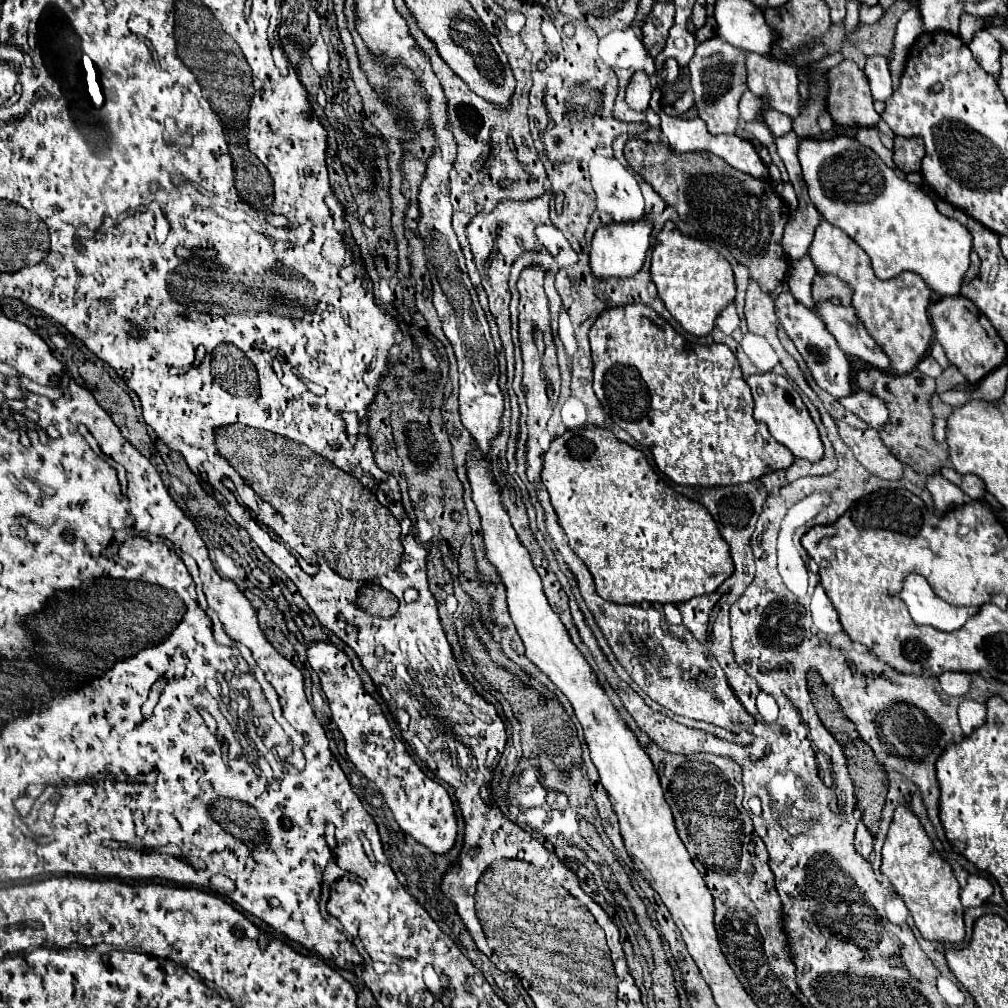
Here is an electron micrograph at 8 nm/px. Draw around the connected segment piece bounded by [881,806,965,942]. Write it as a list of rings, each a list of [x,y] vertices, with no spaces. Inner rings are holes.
[[[899,806],[895,810],[887,840],[883,844],[881,874],[891,882],[895,892],[903,898],[909,908],[915,926],[925,940],[939,942],[963,942],[963,906],[959,902],[959,882],[955,880],[951,866],[935,852],[931,840],[927,838],[917,816],[907,808]]]

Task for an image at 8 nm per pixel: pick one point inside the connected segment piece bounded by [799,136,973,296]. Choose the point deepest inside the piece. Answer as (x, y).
(898, 226)

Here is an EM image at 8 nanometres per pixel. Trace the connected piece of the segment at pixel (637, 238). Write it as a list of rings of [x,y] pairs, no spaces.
[[[637,220],[631,224],[607,224],[601,226],[591,242],[591,252],[589,252],[589,266],[595,278],[631,278],[635,276],[645,260],[647,248],[649,248],[649,234],[651,234],[651,222],[647,220]]]

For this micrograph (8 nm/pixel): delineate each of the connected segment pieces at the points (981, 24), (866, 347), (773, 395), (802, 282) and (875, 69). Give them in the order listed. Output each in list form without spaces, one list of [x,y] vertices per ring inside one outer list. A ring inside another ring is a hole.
[[[963,14],[961,16],[961,24],[959,24],[959,36],[965,44],[969,44],[975,36],[975,32],[983,30],[985,28],[985,20],[983,18],[977,18],[977,16],[971,16],[971,14]]]
[[[829,301],[818,303],[817,314],[825,322],[827,330],[837,340],[839,348],[849,356],[855,356],[875,368],[889,370],[889,358],[867,334],[865,326],[857,320],[855,310],[850,306],[835,305]]]
[[[773,372],[767,374],[753,374],[747,378],[747,384],[753,392],[755,400],[755,420],[767,424],[771,436],[787,446],[795,458],[803,458],[809,462],[819,462],[823,458],[823,442],[819,438],[817,426],[809,416],[807,406],[803,404],[799,392],[791,386],[785,376],[777,376]]]
[[[809,256],[797,260],[797,262],[791,262],[791,268],[787,272],[787,284],[791,288],[791,294],[793,298],[807,306],[807,308],[813,308],[813,298],[811,298],[811,284],[813,284],[813,278],[815,278],[815,266],[811,262]]]
[[[867,56],[865,76],[867,76],[869,84],[871,84],[873,100],[881,100],[881,102],[885,102],[885,100],[893,94],[893,90],[891,90],[891,74],[889,74],[887,58],[883,58],[883,56]]]

